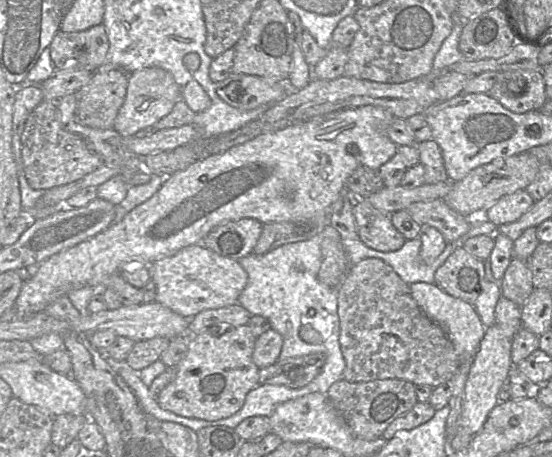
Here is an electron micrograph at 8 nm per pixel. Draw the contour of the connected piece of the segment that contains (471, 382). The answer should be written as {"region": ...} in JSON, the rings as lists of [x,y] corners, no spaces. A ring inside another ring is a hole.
{"region":[[[497,324],[486,328],[485,336],[474,358],[465,384],[459,430],[469,430],[473,435],[476,435],[483,428],[491,411],[499,403],[499,390],[503,383],[509,379],[512,370],[515,368],[511,361],[514,336],[512,332],[504,331]]]}

